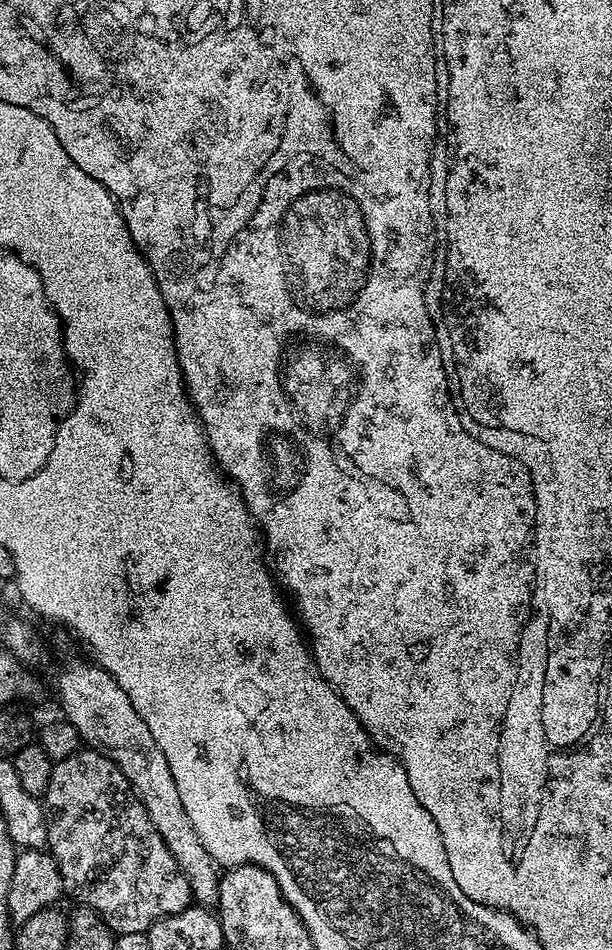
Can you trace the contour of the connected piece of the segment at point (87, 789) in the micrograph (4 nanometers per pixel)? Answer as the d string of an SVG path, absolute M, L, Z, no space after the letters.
M81 750L75 752L70 758L55 761L52 766L52 773L50 774L50 786L44 792L42 803L46 826L48 827L48 843L46 848L58 862L58 870L64 883L64 892L67 895L72 895L76 899L75 903L77 905L93 908L107 922L108 929L113 934L147 933L148 927L156 920L160 920L163 916L169 916L170 914L178 914L182 910L186 910L193 903L190 886L186 882L178 862L170 854L166 842L162 842L158 830L154 830L154 822L150 822L150 814L146 814L142 802L134 794L130 782L122 774L122 770L118 770L118 766L114 766L114 762L110 762L110 758L106 758L98 750Z

